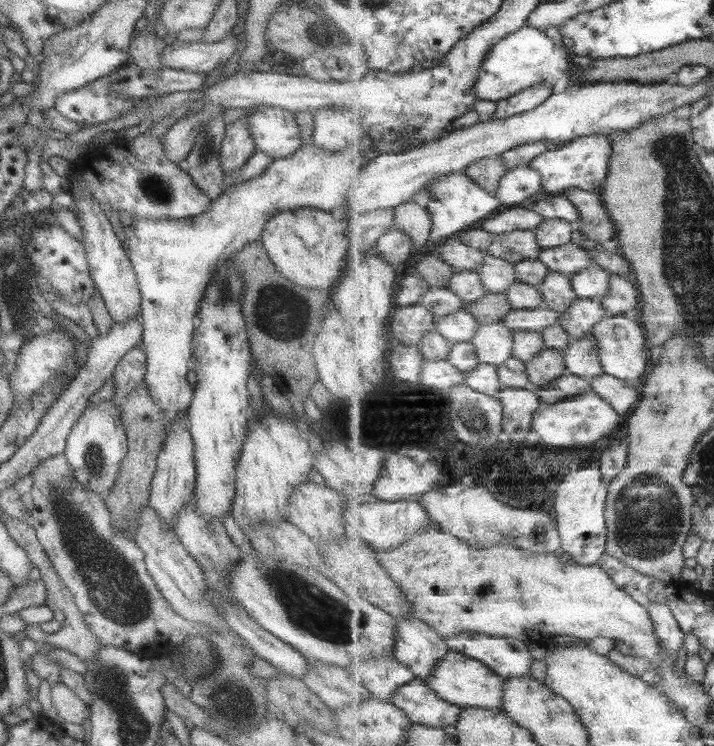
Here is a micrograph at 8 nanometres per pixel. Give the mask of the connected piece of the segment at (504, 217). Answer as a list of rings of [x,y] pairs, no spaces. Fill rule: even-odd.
[[[505,208],[496,216],[484,221],[483,229],[494,234],[506,234],[514,230],[536,231],[545,221],[538,211],[528,208]]]

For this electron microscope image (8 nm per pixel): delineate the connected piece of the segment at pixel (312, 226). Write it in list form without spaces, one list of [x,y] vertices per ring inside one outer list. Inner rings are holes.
[[[316,208],[283,210],[265,224],[260,242],[270,261],[289,282],[330,292],[343,276],[349,257],[348,223],[344,216]]]

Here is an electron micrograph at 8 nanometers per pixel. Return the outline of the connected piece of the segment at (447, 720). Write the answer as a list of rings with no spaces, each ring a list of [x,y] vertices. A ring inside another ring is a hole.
[[[416,678],[404,685],[393,699],[410,715],[416,725],[444,729],[458,727],[464,708],[442,698],[424,679]]]

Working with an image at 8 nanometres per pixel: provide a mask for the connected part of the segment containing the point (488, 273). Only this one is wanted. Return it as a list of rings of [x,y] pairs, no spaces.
[[[486,254],[484,267],[480,269],[479,273],[482,276],[484,286],[491,293],[507,295],[512,286],[519,282],[516,263],[490,254]]]

